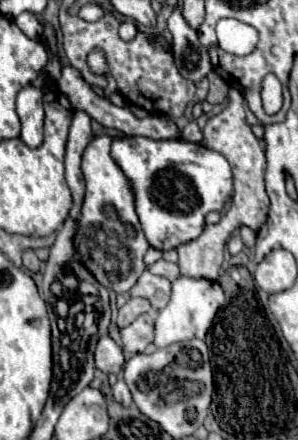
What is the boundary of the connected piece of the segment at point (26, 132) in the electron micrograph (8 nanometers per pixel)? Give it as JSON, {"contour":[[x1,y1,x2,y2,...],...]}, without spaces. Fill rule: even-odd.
{"contour":[[29,85,17,95,17,115,21,119,21,141,35,149,43,143,43,93]]}

